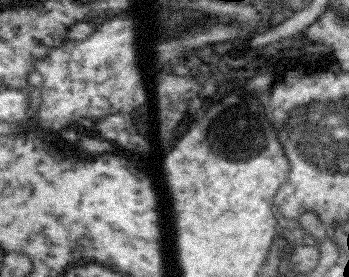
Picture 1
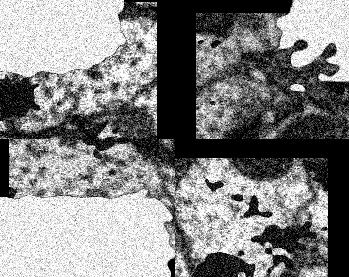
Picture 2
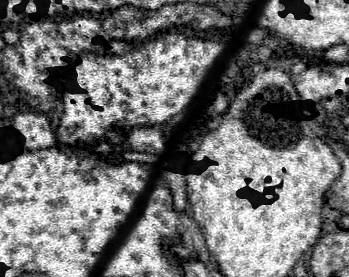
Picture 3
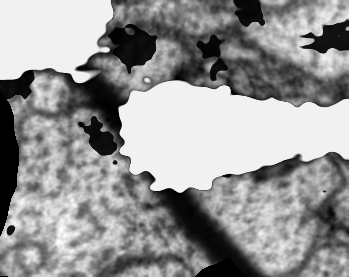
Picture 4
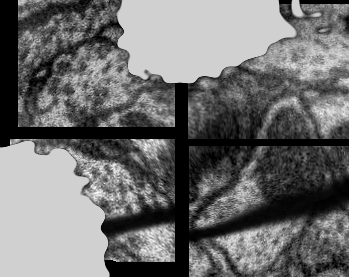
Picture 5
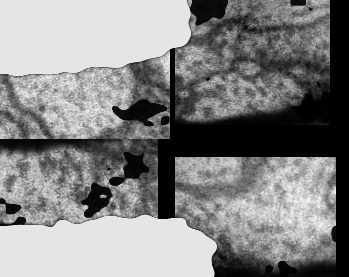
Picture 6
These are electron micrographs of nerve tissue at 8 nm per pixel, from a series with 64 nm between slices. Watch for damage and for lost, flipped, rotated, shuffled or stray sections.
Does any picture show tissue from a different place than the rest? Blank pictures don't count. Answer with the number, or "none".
none

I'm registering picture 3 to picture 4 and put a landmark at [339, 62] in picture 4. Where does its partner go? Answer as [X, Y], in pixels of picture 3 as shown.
[323, 40]

